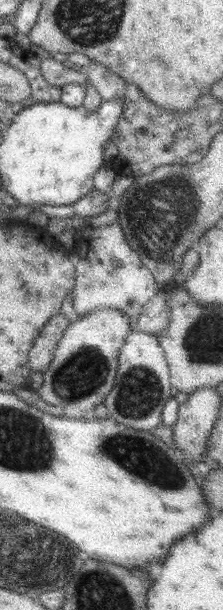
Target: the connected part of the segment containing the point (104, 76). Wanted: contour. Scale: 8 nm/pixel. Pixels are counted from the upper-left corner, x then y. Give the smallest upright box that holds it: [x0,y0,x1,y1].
[83,60,126,101]

